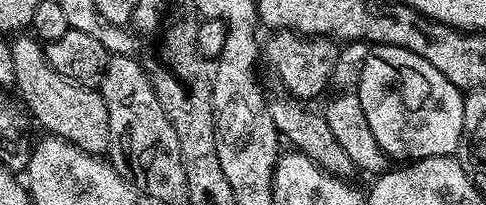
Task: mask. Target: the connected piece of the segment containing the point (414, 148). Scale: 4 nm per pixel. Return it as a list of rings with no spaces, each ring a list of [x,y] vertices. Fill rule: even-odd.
[[[374,45],[367,55],[367,63],[363,63],[355,92],[363,107],[367,127],[371,127],[371,135],[377,148],[386,158],[394,157],[397,160],[394,162],[408,163],[428,157],[448,157],[458,152],[463,131],[465,97],[462,90],[456,89],[442,73],[435,71],[435,67],[427,63],[427,59],[411,51],[403,51],[403,47]]]

